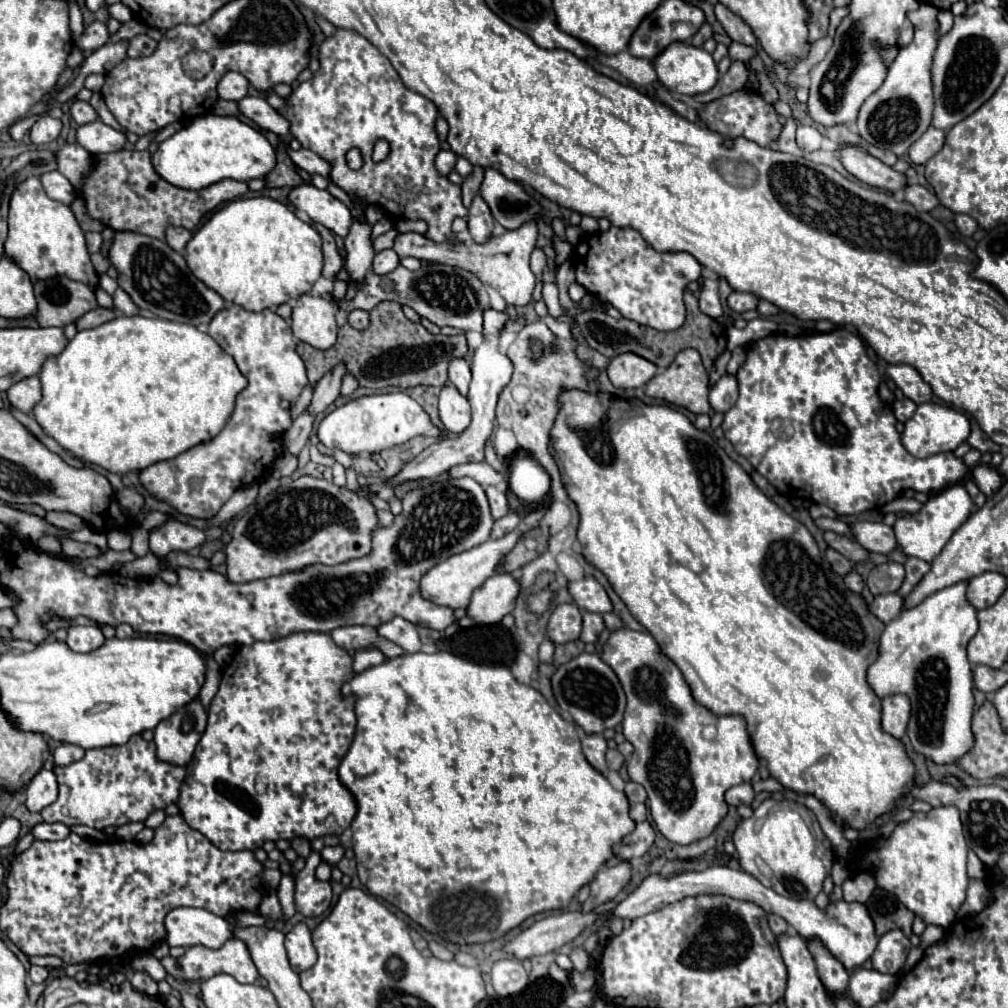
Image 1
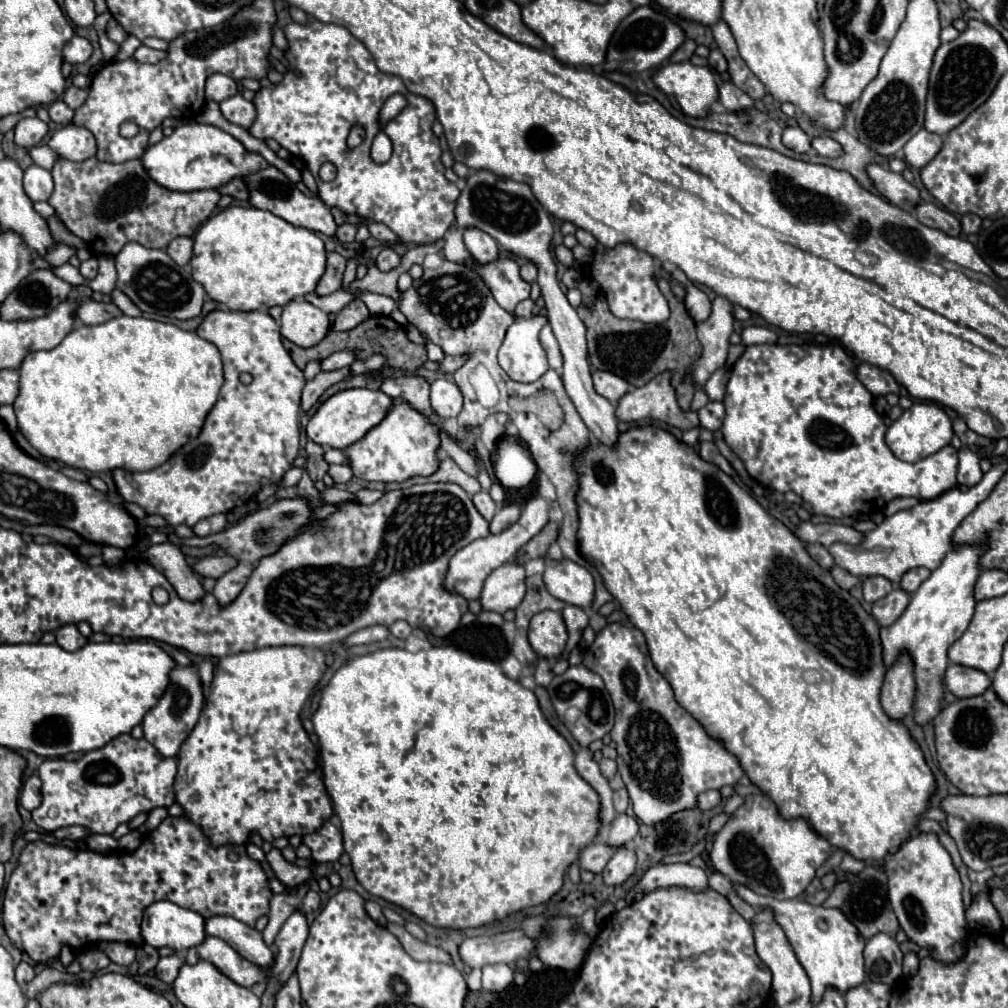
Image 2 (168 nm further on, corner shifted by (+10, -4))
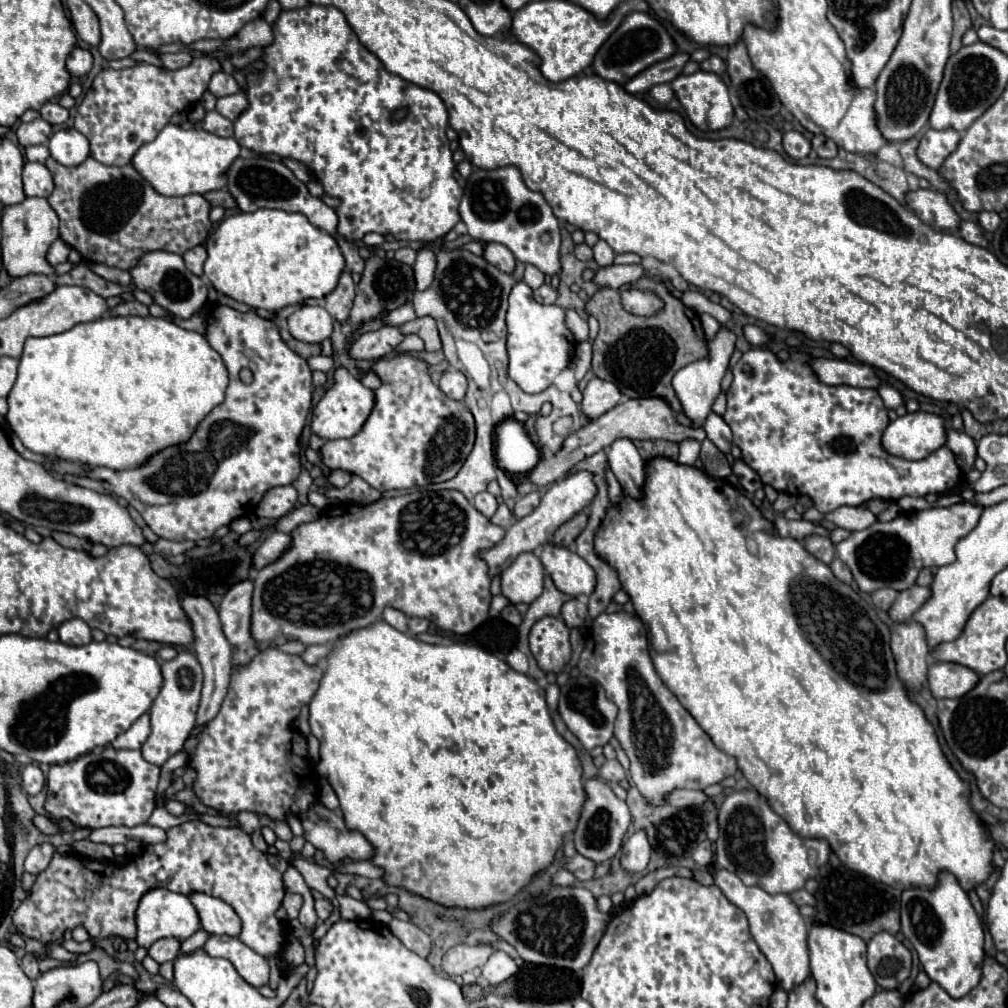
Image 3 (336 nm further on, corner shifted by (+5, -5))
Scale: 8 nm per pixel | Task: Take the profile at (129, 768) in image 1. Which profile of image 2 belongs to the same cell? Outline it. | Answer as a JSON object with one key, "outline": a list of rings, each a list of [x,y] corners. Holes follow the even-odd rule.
{"outline":[[[120,735],[106,743],[100,749],[88,751],[78,761],[66,761],[66,759],[46,759],[40,769],[42,779],[42,803],[38,809],[32,811],[34,823],[44,831],[56,831],[70,825],[82,825],[88,827],[92,833],[114,833],[114,829],[120,823],[132,821],[138,813],[150,811],[154,807],[170,807],[174,803],[174,777],[176,777],[176,759],[162,757],[146,739],[134,739],[132,735]],[[56,807],[58,815],[50,817],[48,811]]]}

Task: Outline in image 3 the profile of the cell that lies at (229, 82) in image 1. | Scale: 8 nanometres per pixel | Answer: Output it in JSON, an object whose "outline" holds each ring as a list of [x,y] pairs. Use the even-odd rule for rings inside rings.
{"outline":[[[217,72],[217,74],[213,74],[207,90],[209,90],[213,96],[221,98],[221,96],[235,94],[235,92],[239,90],[239,84],[235,82],[233,76],[229,76],[229,74],[225,74],[225,72]]]}

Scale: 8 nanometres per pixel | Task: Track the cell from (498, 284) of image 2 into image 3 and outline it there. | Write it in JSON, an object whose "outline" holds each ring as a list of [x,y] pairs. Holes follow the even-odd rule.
{"outline":[[[519,280],[509,294],[507,310],[507,352],[509,352],[509,378],[529,394],[543,392],[553,384],[555,376],[569,366],[571,350],[575,348],[571,332],[563,324],[565,312],[555,306],[541,306],[533,300],[533,290]]]}

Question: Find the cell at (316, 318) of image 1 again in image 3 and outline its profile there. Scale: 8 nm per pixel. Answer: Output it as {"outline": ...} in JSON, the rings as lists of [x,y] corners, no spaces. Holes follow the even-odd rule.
{"outline":[[[303,306],[295,310],[289,318],[289,332],[301,342],[323,342],[333,332],[333,318],[321,306]]]}

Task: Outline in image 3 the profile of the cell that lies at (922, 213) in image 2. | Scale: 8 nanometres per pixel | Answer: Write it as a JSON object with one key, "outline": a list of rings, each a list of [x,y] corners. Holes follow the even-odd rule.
{"outline":[[[961,222],[961,224],[959,224],[959,236],[961,236],[963,240],[975,244],[975,246],[983,246],[983,248],[987,246],[987,240],[985,240],[981,228],[979,228],[977,224],[973,224],[973,222]]]}

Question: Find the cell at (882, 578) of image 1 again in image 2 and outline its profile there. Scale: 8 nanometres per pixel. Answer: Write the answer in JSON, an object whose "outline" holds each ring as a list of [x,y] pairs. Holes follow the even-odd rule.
{"outline":[[[868,577],[864,581],[864,599],[868,603],[874,603],[874,601],[882,599],[884,595],[888,595],[892,589],[894,589],[894,585],[888,579],[884,579],[884,577]]]}

